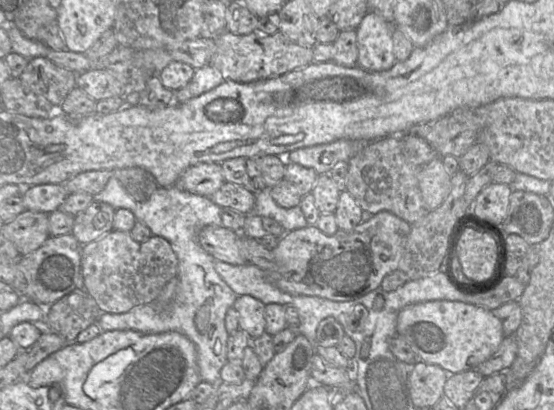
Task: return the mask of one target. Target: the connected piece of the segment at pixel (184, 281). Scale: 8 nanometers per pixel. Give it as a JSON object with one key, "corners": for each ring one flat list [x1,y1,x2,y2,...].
{"corners":[[111,177,105,188,93,196,95,202,104,202,111,205,115,210,130,210,137,221,145,224,154,236,165,238,171,245,178,259,178,286,172,302,165,308,160,309,155,304,138,306,132,310,114,314,102,313,97,321,102,331,134,330,143,334,159,334,169,331,179,332,188,337,195,345,197,351,197,364,201,381,218,384,221,381,220,371,227,359,227,345,229,332,226,330,225,317,230,307,233,307,238,295,219,276,214,267,215,259,208,254,199,243,199,233,206,226,222,225,222,207,216,205,209,197,187,192,177,185,170,187,158,187,145,202,134,200,120,181]]}

